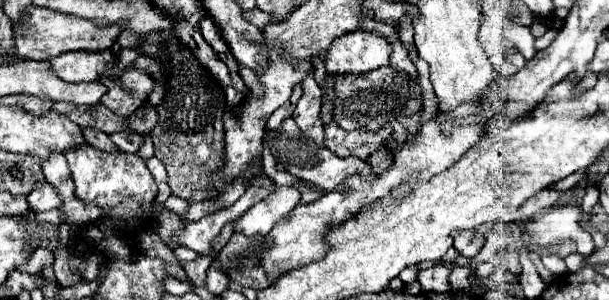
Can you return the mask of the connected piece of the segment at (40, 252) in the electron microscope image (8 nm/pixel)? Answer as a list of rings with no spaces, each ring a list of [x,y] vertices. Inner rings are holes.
[[[38,248],[34,251],[30,260],[17,267],[16,271],[20,273],[38,274],[42,271],[45,265],[52,265],[54,262],[54,255],[48,249]]]

